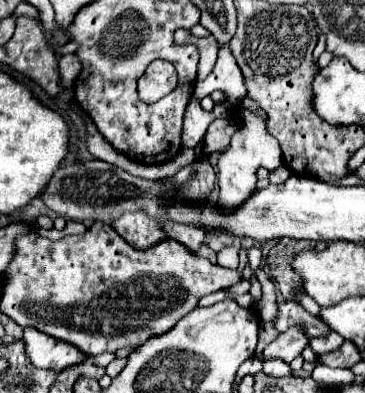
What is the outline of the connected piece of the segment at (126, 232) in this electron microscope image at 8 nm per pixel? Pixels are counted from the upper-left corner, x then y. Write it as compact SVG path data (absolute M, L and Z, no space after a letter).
M145 211L123 213L111 221L111 227L135 249L147 249L167 239L163 219L153 219Z

